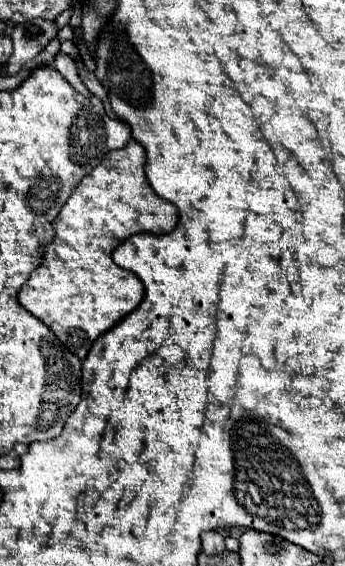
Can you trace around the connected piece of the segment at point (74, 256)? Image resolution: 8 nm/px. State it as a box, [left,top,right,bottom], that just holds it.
[18,139,178,359]

